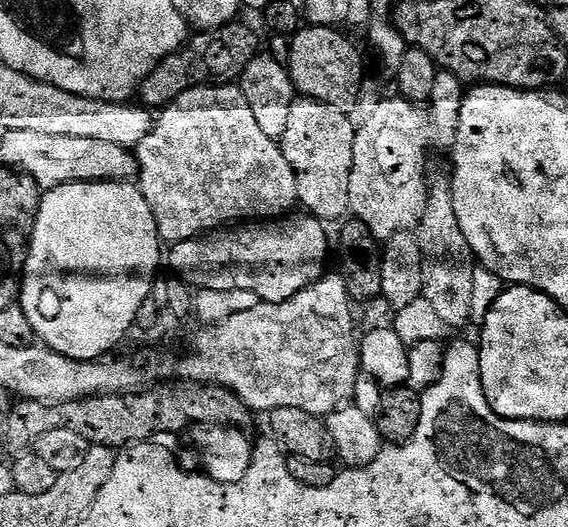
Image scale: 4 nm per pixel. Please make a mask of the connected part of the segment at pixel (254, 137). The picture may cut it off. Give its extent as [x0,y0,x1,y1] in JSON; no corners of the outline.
[135,83,298,247]

